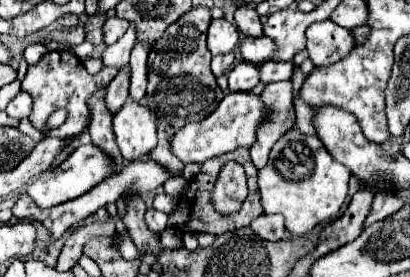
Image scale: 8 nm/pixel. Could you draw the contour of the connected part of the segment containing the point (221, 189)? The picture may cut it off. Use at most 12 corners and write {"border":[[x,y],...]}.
{"border":[[227,161],[213,189],[219,213],[233,213],[247,197],[245,171]]}

